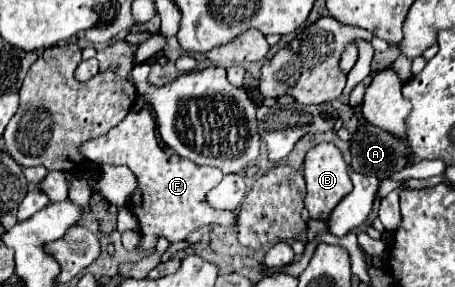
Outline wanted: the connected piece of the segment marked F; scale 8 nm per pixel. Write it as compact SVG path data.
M144 108L140 112L130 112L118 126L114 126L104 136L92 138L80 146L80 154L96 164L126 164L136 172L138 178L138 200L130 200L130 210L142 226L140 248L148 250L156 246L156 236L164 236L170 242L184 240L190 232L204 224L232 224L232 212L214 210L206 202L206 192L210 192L224 174L218 168L196 166L194 162L180 158L178 154L168 154L160 148L156 138L154 116Z

